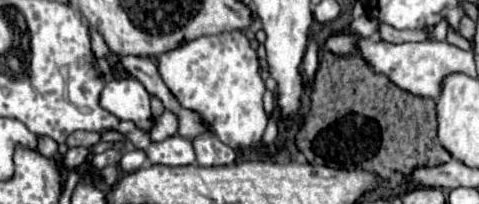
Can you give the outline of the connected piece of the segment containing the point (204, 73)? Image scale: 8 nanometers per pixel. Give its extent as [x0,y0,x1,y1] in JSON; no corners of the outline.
[158,31,268,149]

